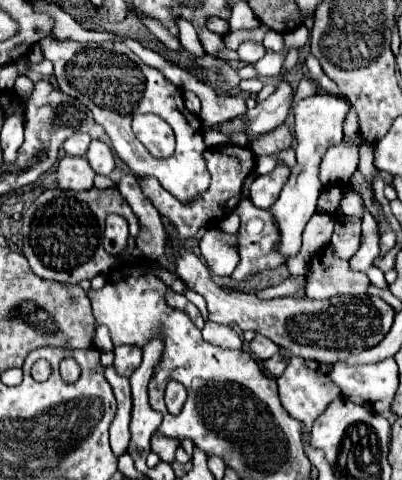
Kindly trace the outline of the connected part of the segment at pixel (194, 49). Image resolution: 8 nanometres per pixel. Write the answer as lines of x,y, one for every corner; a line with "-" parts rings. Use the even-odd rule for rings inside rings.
178,20
178,26
180,26
180,36
178,36
178,38
180,38
182,46
184,46
188,52
192,52
192,54
202,56
202,54
204,54
204,48
202,48
202,44
200,44
200,38
198,38
194,26
192,26
192,24
186,24
186,20

